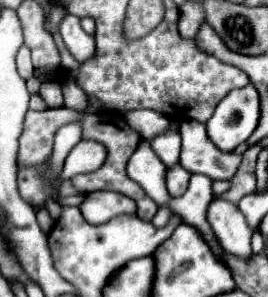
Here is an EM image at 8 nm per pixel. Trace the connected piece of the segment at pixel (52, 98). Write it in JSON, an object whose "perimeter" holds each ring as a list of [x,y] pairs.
{"perimeter":[[[44,81],[42,87],[40,87],[40,95],[50,107],[62,105],[62,89],[60,89],[58,81]]]}

